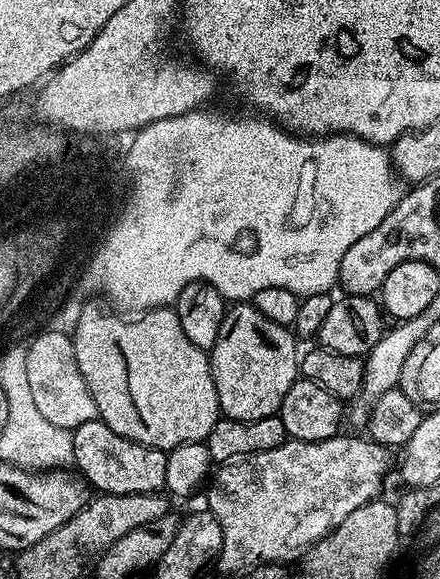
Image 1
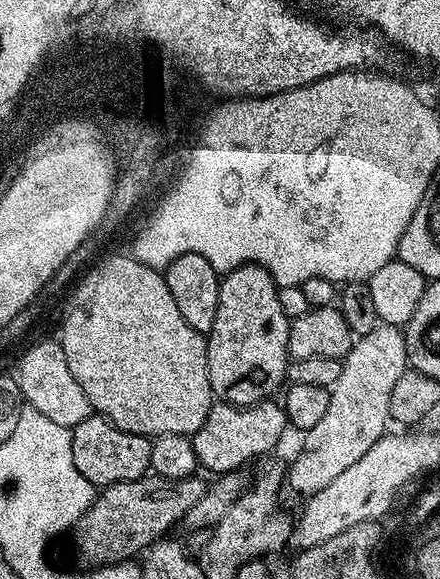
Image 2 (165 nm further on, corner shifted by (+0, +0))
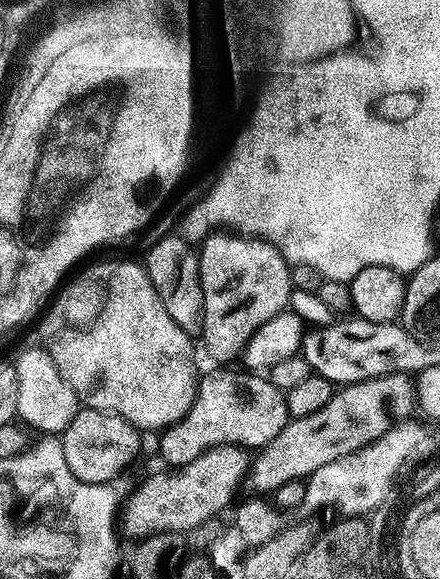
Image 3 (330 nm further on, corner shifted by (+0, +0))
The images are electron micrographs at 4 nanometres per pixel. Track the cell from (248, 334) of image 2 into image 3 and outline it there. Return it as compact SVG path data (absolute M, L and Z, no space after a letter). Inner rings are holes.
M212 234L199 245L200 281L204 290L204 331L202 339L216 360L232 360L244 352L251 338L270 318L285 311L292 299L292 273L283 254L265 240L239 234Z

